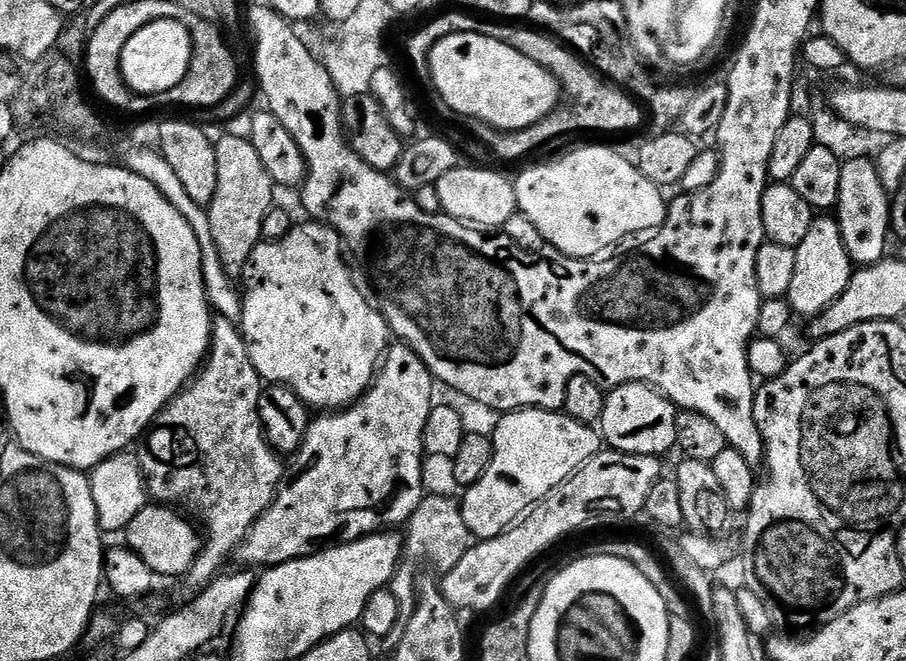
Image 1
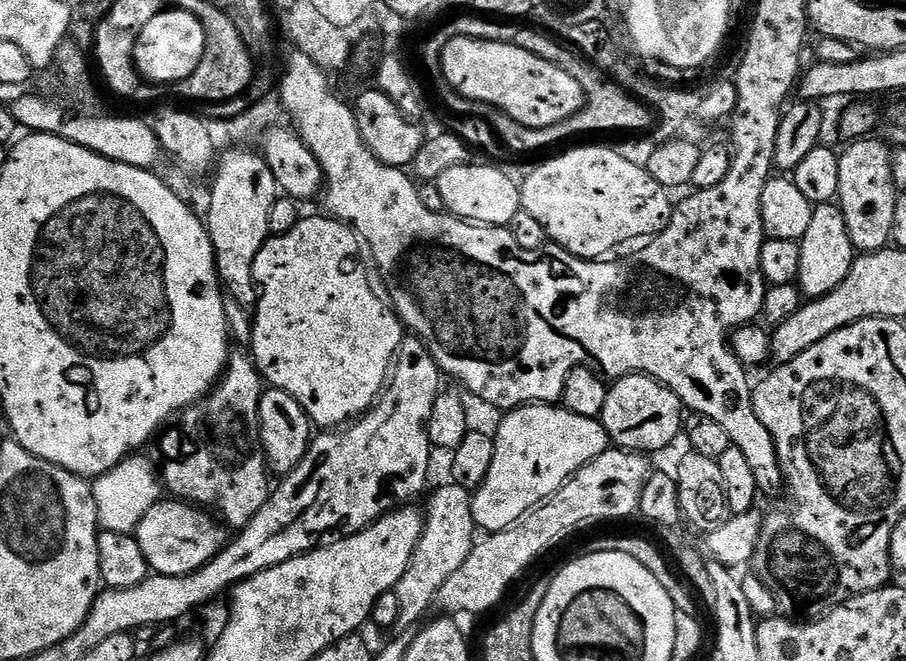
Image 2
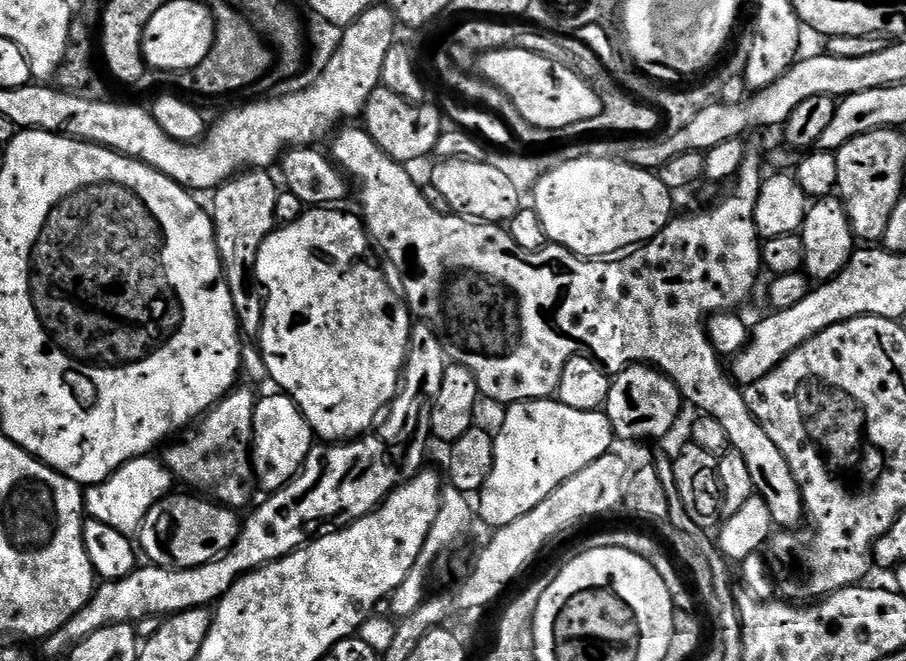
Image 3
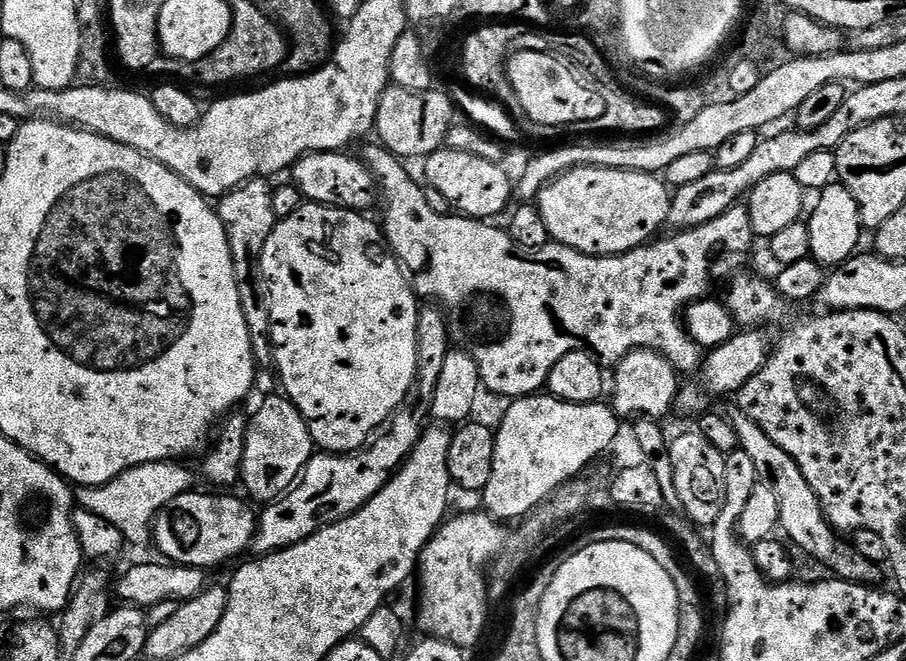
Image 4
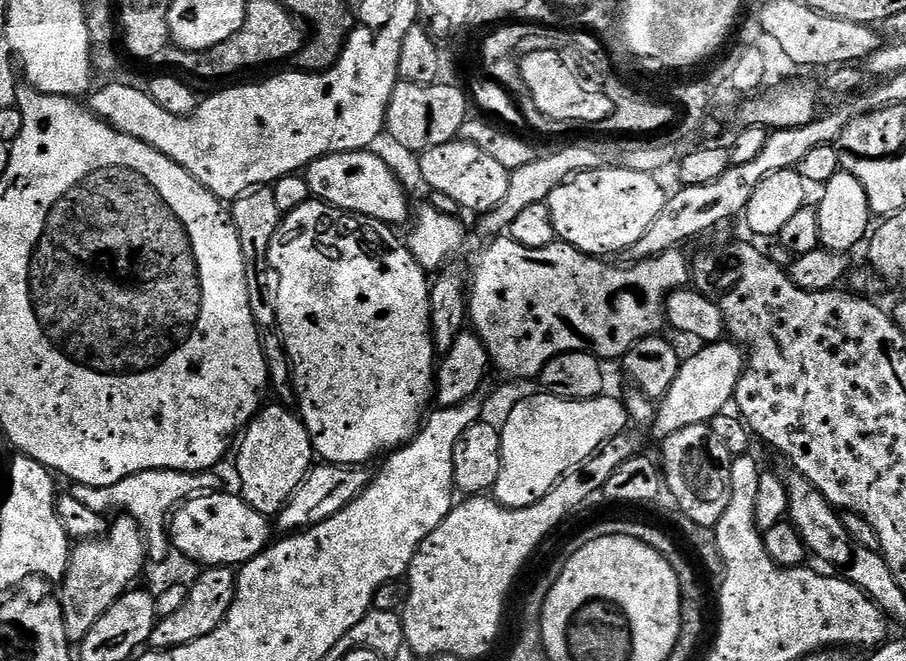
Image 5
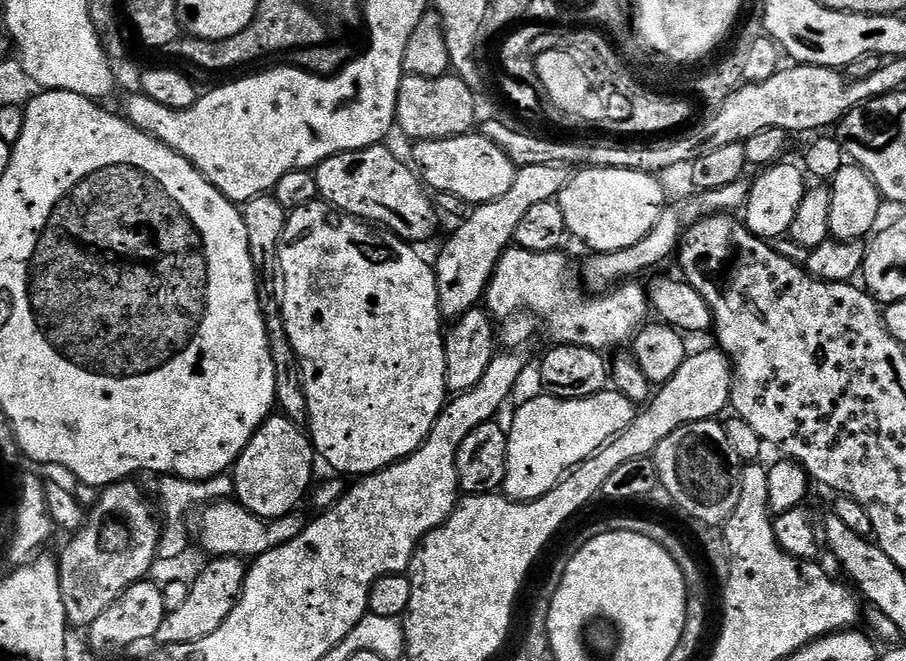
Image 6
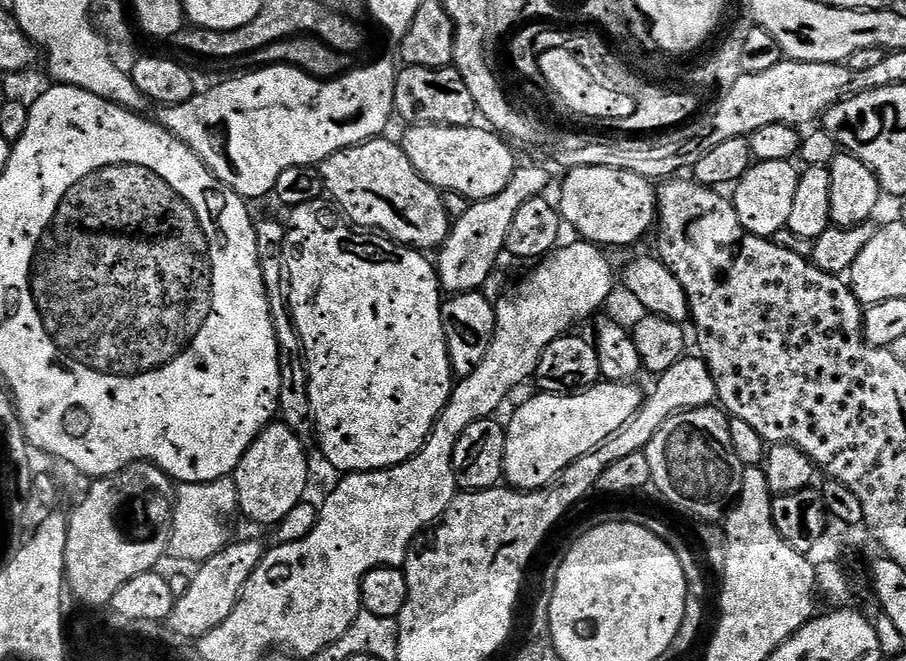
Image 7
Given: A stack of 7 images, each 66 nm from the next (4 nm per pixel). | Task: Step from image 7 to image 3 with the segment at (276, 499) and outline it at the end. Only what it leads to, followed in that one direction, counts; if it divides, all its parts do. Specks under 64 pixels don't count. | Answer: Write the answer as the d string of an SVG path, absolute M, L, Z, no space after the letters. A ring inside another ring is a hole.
M283 394L259 397L254 410L252 427L252 469L256 483L265 493L282 490L299 474L314 447L310 422L298 410L291 398Z

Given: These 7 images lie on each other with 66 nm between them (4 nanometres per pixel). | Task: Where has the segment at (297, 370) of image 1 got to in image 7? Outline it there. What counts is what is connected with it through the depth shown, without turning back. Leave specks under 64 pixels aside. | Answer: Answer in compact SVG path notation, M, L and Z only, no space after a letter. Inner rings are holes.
M324 202L297 204L291 209L292 217L286 220L282 263L286 273L288 309L292 311L292 322L300 335L300 347L304 349L304 362L308 365L308 393L314 421L315 439L320 439L320 452L340 471L380 472L406 462L420 451L428 440L432 427L448 405L452 396L454 377L450 366L450 354L446 346L446 334L442 326L442 289L438 268L427 260L423 251L406 248L395 242L386 242L380 234L367 234L355 230L339 211L330 209Z

